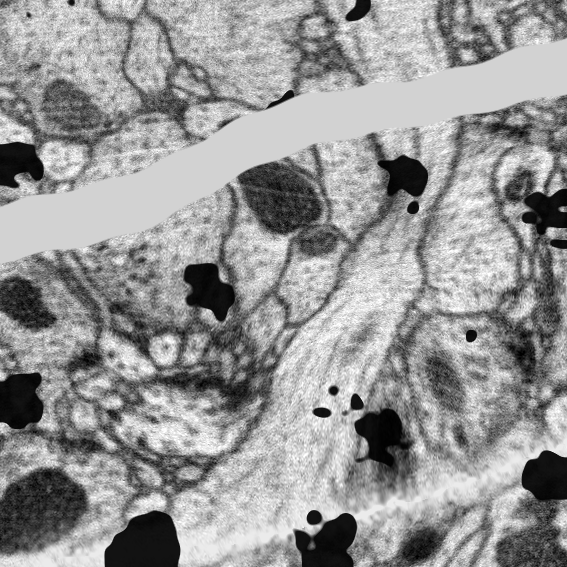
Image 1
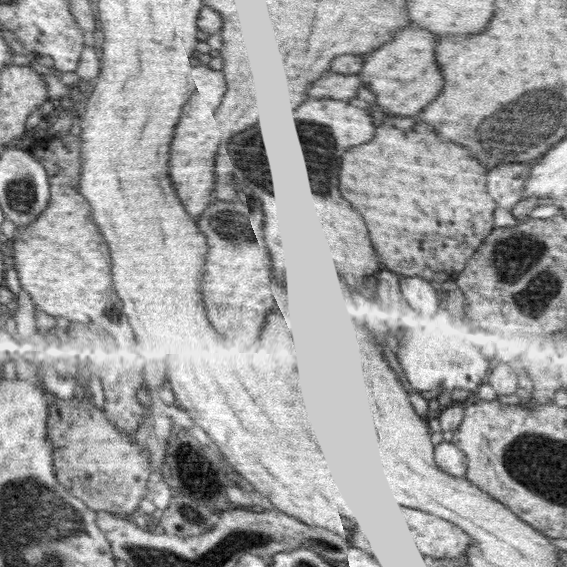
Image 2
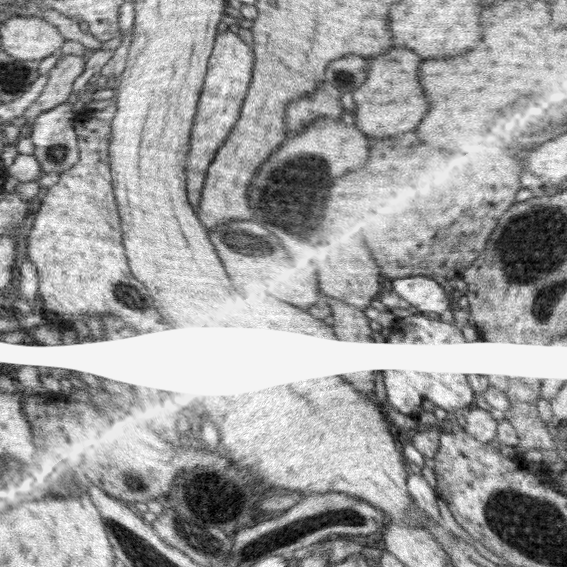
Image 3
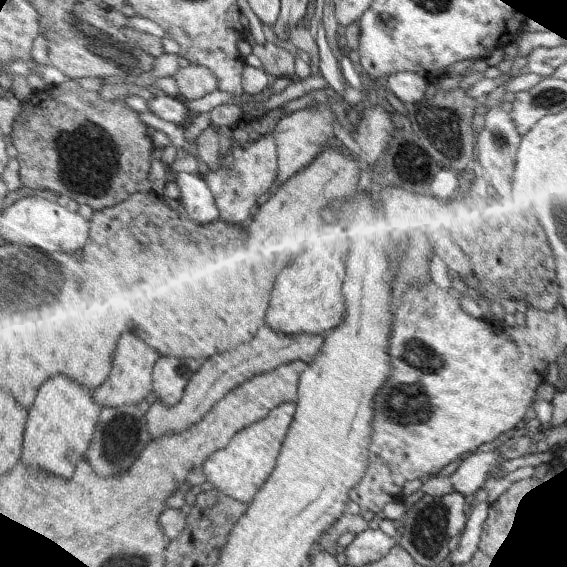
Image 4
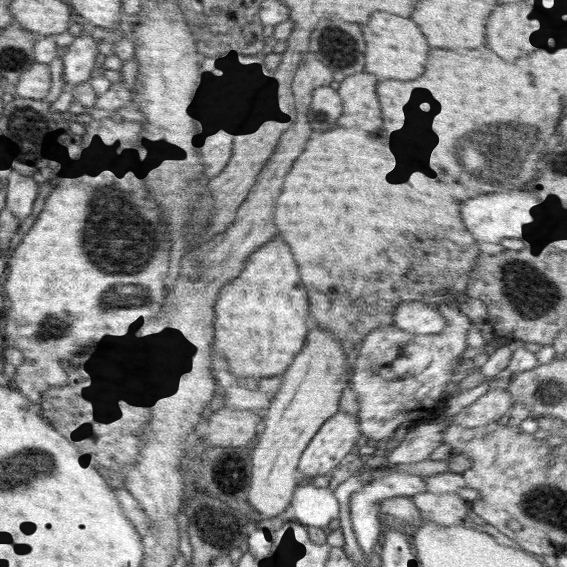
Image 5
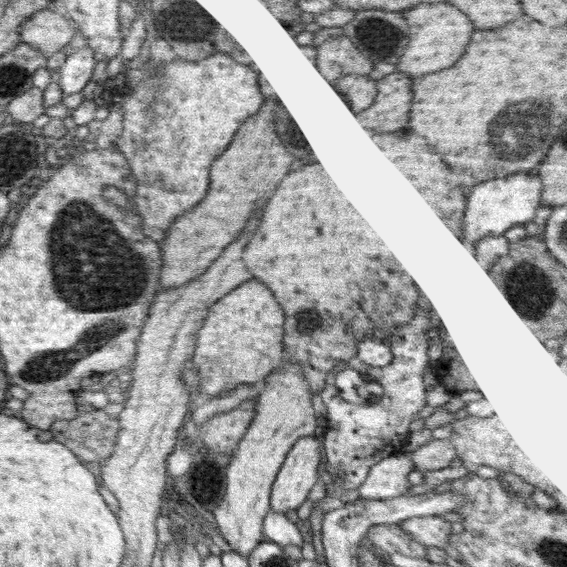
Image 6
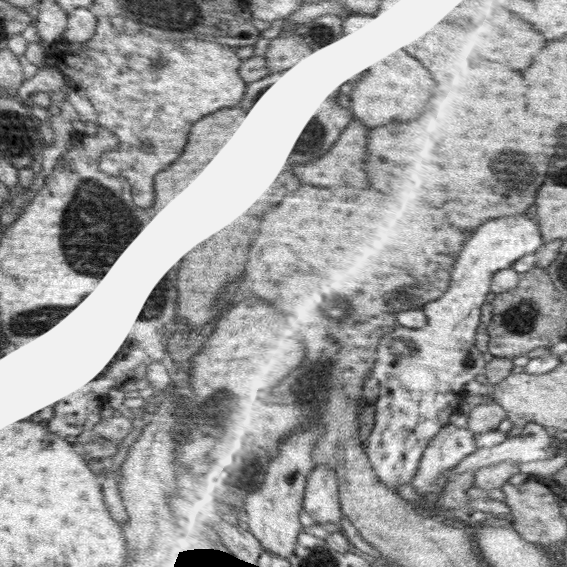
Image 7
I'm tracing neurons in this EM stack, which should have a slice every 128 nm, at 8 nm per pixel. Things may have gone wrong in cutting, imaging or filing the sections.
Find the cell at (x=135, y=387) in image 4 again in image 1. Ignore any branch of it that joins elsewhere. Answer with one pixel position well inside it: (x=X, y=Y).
(x=147, y=65)

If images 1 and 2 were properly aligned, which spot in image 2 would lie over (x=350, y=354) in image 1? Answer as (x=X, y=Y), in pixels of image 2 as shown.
(x=211, y=390)

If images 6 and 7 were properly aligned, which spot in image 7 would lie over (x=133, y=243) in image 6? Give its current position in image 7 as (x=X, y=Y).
(x=131, y=211)

